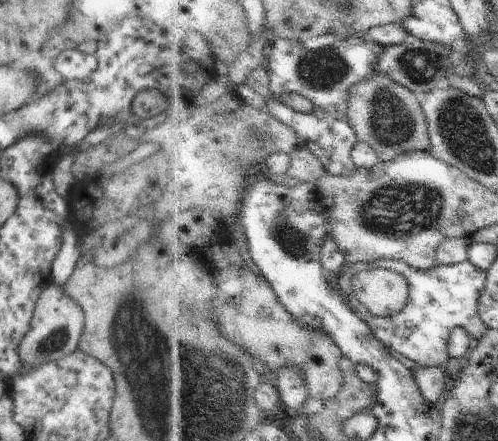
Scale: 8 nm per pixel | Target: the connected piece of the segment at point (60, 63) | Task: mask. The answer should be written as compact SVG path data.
M69 48L55 57L53 67L63 75L64 80L83 80L96 69L94 54L86 54L78 48Z

